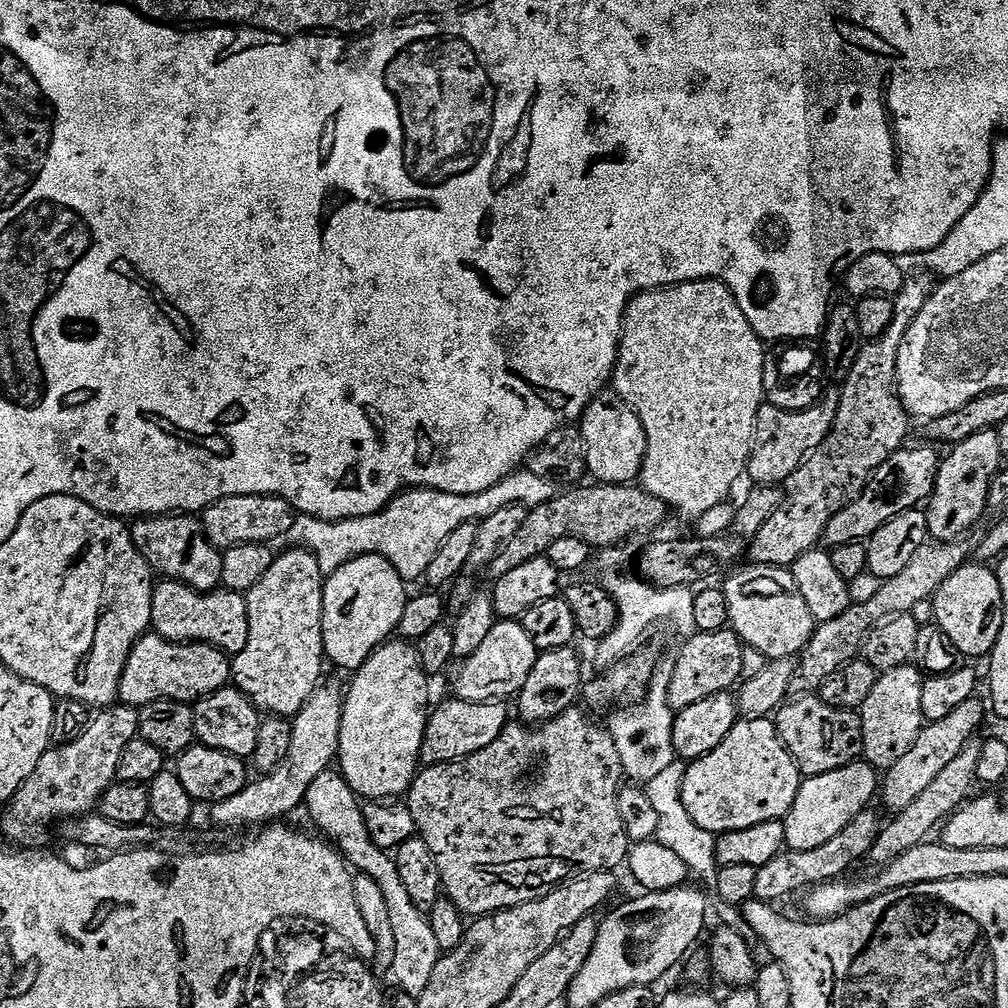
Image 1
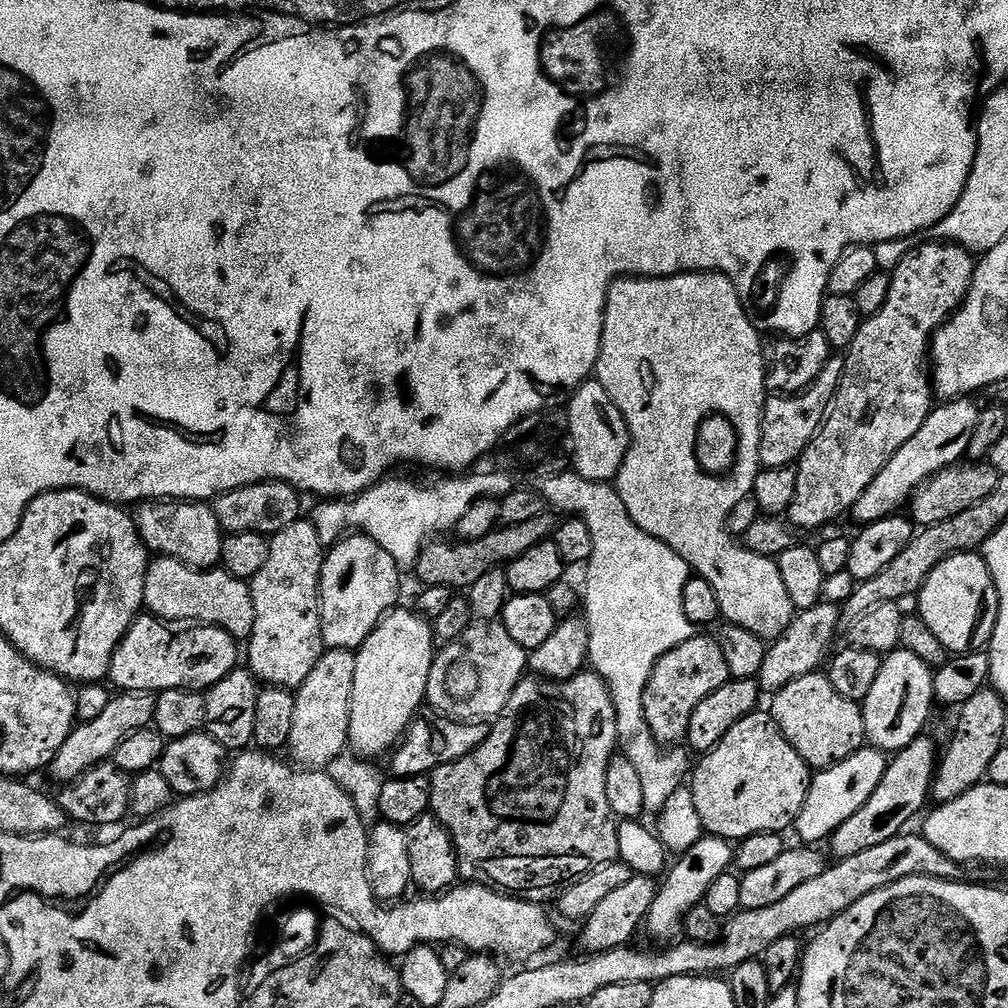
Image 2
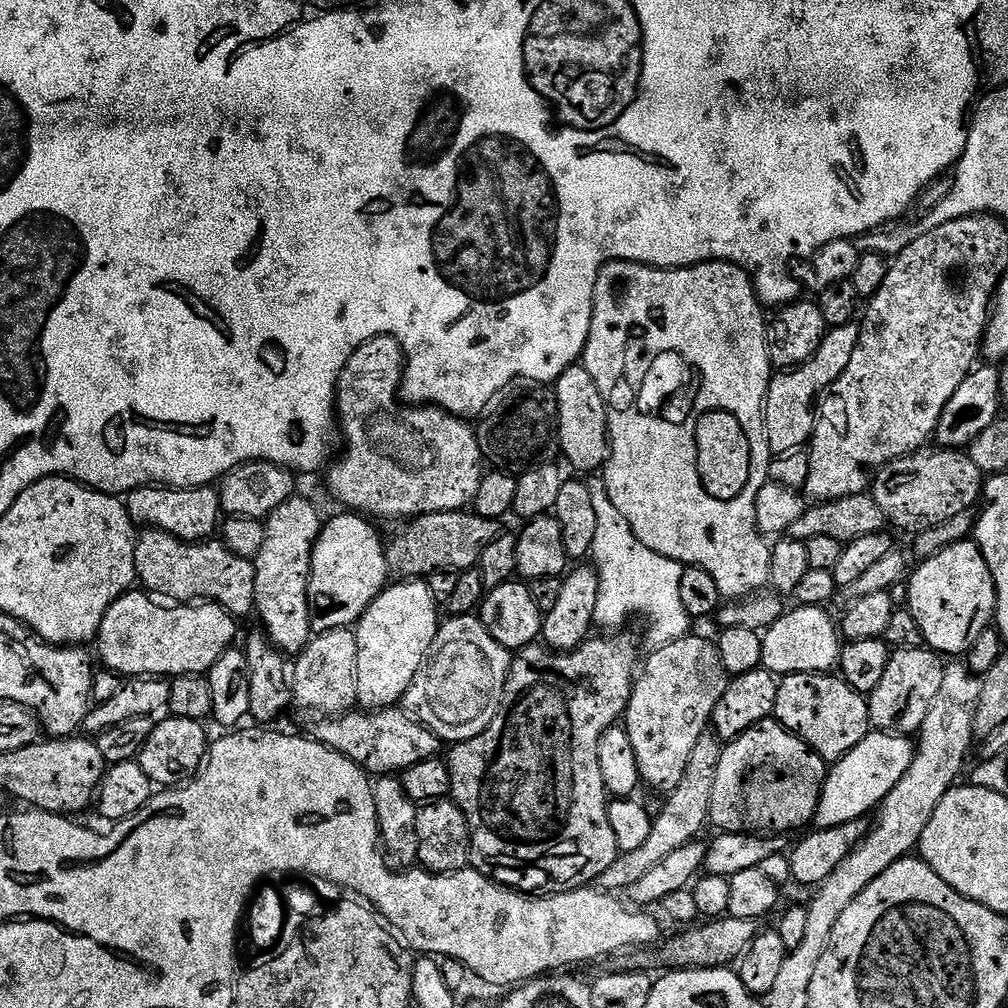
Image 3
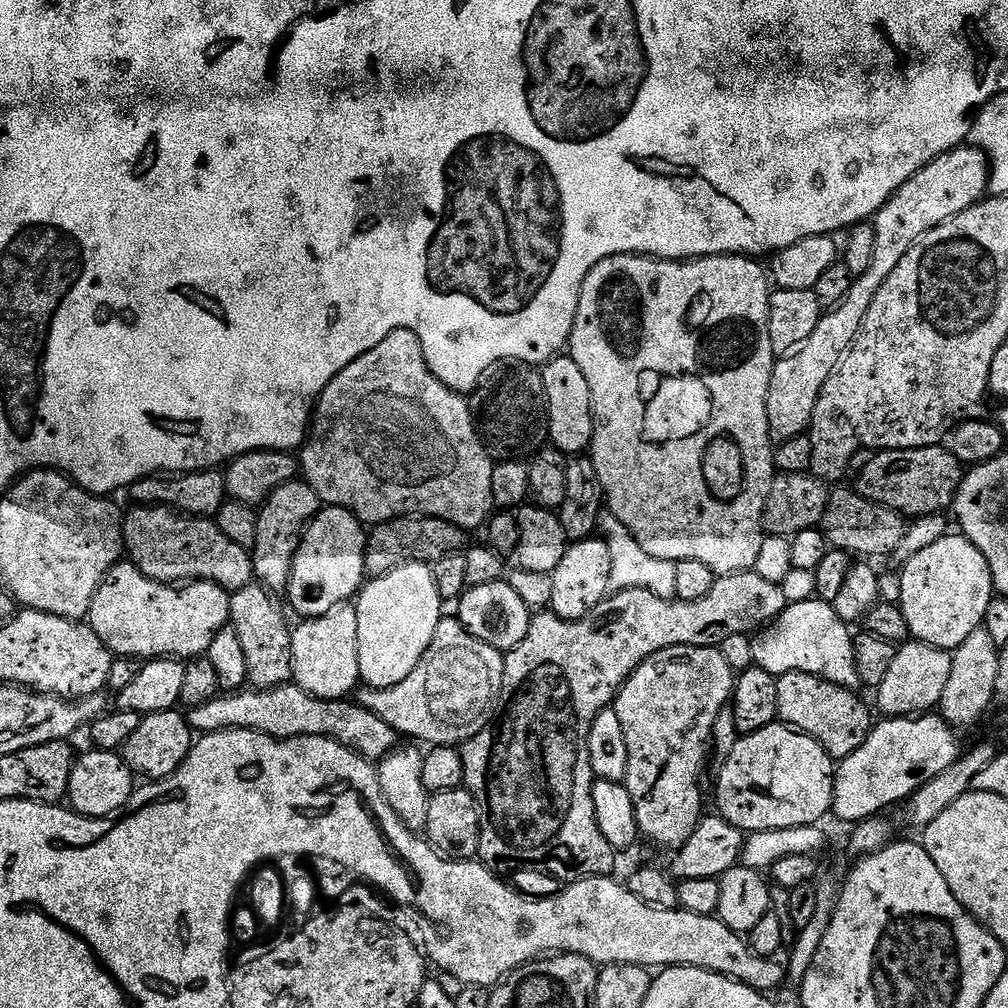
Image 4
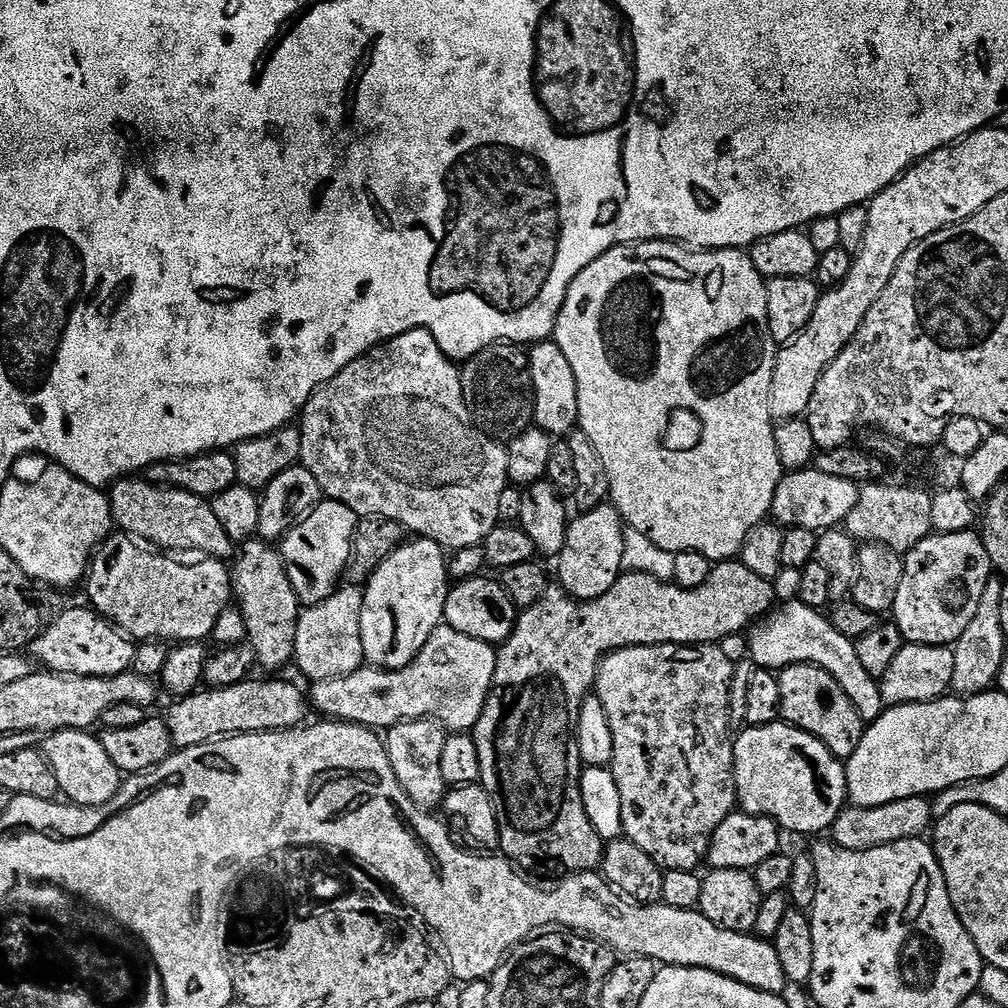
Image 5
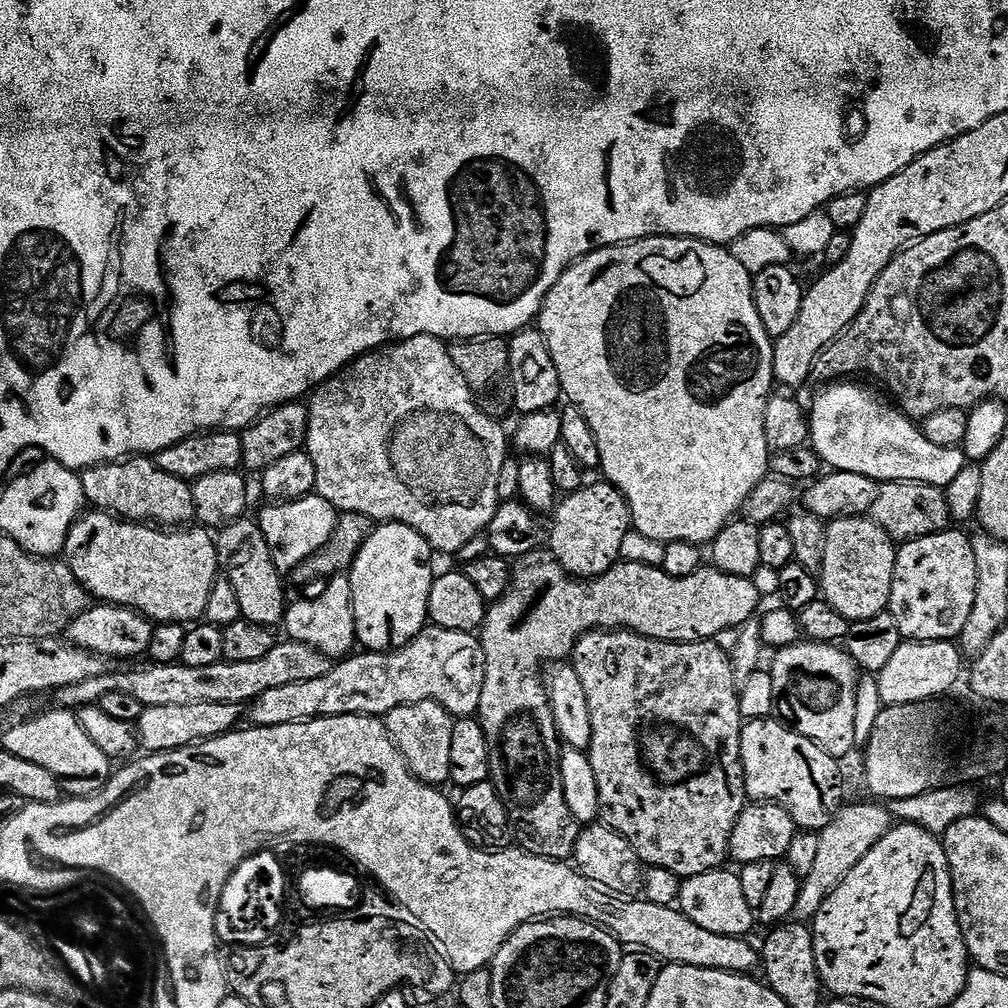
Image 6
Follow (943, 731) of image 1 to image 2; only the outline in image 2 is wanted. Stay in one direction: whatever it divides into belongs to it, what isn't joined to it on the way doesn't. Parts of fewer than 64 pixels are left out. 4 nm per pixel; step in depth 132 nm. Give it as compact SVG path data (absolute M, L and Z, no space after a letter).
M921 734L914 742L910 742L910 746L895 753L889 759L888 769L882 774L882 782L878 782L878 790L870 794L866 806L862 806L858 814L842 822L842 826L832 832L830 845L833 857L836 860L854 858L854 854L862 854L862 850L870 850L870 846L890 842L890 838L901 835L911 825L908 823L925 811L924 803L929 803L937 767L938 750L936 754L936 744L928 734Z

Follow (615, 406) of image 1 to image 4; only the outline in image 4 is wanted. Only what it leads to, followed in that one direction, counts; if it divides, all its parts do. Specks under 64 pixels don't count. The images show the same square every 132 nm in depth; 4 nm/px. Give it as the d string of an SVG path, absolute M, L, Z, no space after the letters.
M561 354L543 365L544 389L548 403L548 434L551 447L562 450L575 458L587 453L594 438L594 418L592 417L592 399L586 374L578 367L578 362L570 354Z

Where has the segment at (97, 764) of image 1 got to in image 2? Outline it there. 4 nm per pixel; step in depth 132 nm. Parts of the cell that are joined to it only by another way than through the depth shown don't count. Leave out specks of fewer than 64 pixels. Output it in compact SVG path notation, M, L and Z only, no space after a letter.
M120 692L113 695L110 706L102 710L102 715L94 718L94 722L77 723L72 729L70 738L66 738L62 750L54 754L54 762L50 765L50 773L57 780L57 785L63 786L72 783L86 770L95 764L111 761L116 754L116 747L139 728L146 728L152 724L156 696L150 692Z

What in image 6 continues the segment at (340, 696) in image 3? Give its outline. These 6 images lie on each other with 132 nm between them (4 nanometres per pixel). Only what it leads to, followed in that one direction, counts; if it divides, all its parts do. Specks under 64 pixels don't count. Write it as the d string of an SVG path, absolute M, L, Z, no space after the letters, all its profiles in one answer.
M341 574L332 577L319 589L313 600L292 600L288 605L288 609L284 611L283 631L286 630L287 639L297 640L306 646L314 646L314 650L318 650L322 654L326 654L329 660L336 662L341 658L347 658L353 655L354 649L357 647L356 639L356 623L354 622L354 606L352 605L352 587L348 581L348 576Z

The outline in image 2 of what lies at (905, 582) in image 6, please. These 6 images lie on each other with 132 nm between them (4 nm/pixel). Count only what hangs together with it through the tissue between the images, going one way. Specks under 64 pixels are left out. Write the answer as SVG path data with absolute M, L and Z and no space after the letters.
M979 551L948 556L926 578L919 591L920 617L934 630L949 653L963 654L987 649L1000 613L1000 599L988 564Z

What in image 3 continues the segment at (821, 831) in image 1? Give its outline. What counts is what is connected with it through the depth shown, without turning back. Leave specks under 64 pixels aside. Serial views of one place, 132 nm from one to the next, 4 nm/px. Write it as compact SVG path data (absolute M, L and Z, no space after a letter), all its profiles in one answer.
M873 730L869 732L850 754L831 765L824 778L824 789L820 792L820 801L816 807L816 828L829 828L845 824L851 820L867 817L868 811L879 809L884 799L902 782L902 774L910 770L914 755L914 744L907 736L898 736L890 732Z

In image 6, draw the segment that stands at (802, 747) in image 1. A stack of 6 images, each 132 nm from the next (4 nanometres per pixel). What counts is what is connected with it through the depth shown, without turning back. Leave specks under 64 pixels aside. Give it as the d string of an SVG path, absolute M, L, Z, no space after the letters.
M797 642L788 648L781 648L775 653L776 661L770 665L770 671L774 678L774 694L776 695L776 712L779 719L783 723L789 725L792 731L802 734L802 738L810 738L810 742L814 742L822 750L826 750L826 754L837 758L845 758L852 751L858 748L856 743L856 731L854 730L854 718L856 717L856 682L858 679L858 669L856 663L848 657L847 651L843 647L835 644L818 644L815 642Z

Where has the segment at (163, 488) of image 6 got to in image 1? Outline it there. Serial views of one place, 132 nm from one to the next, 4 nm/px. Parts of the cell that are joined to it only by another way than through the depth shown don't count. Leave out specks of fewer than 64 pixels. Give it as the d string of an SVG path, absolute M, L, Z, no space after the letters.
M161 579L152 589L152 622L151 631L163 638L163 640L174 640L182 644L213 644L215 648L221 648L228 653L229 657L235 658L242 650L246 650L246 638L250 638L250 618L248 617L248 598L242 592L229 592L227 590L201 590L192 588L189 584L179 584L177 580Z

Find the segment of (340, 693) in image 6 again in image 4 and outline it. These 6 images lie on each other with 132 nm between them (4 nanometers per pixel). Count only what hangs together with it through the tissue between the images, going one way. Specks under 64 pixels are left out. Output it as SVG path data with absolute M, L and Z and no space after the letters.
M441 618L426 654L420 659L418 666L410 670L410 678L389 688L365 687L364 693L359 693L358 702L366 710L378 714L382 722L394 726L394 730L401 737L413 736L416 740L425 740L425 745L428 746L460 746L464 741L478 735L487 724L492 723L492 718L498 711L502 690L504 658L505 653L474 638L474 634L470 634L460 625L459 619Z

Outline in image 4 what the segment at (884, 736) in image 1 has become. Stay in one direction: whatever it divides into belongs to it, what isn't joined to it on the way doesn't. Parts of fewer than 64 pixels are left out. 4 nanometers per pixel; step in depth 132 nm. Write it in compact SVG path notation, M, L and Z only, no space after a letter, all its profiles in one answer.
M919 642L899 645L894 654L894 663L886 673L882 686L875 689L875 707L880 707L884 711L883 715L888 718L915 718L931 713L940 703L942 690L946 690L951 665L951 651Z

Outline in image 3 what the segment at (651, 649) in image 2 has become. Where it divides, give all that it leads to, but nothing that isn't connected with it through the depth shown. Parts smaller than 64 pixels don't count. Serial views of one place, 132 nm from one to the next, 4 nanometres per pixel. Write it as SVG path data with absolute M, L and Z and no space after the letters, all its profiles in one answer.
M596 478L588 484L590 502L594 502L594 514L598 514L598 534L594 534L594 546L592 547L591 563L598 574L598 606L594 609L594 618L599 627L604 630L620 630L631 616L648 616L648 624L652 629L648 632L648 640L653 649L666 646L678 638L689 635L690 618L686 609L682 607L682 594L679 590L682 586L682 574L685 565L679 564L665 556L660 556L650 546L638 542L634 530L630 530L630 522L618 514L614 502L610 502L610 494L606 490L603 479Z

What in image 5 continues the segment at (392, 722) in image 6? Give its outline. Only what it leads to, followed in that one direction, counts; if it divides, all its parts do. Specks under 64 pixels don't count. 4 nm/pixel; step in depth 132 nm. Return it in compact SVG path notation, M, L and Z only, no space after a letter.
M403 720L387 729L383 737L390 766L394 766L394 778L406 790L406 794L419 808L436 810L444 803L450 789L442 778L442 746L446 746L446 730L434 720Z

